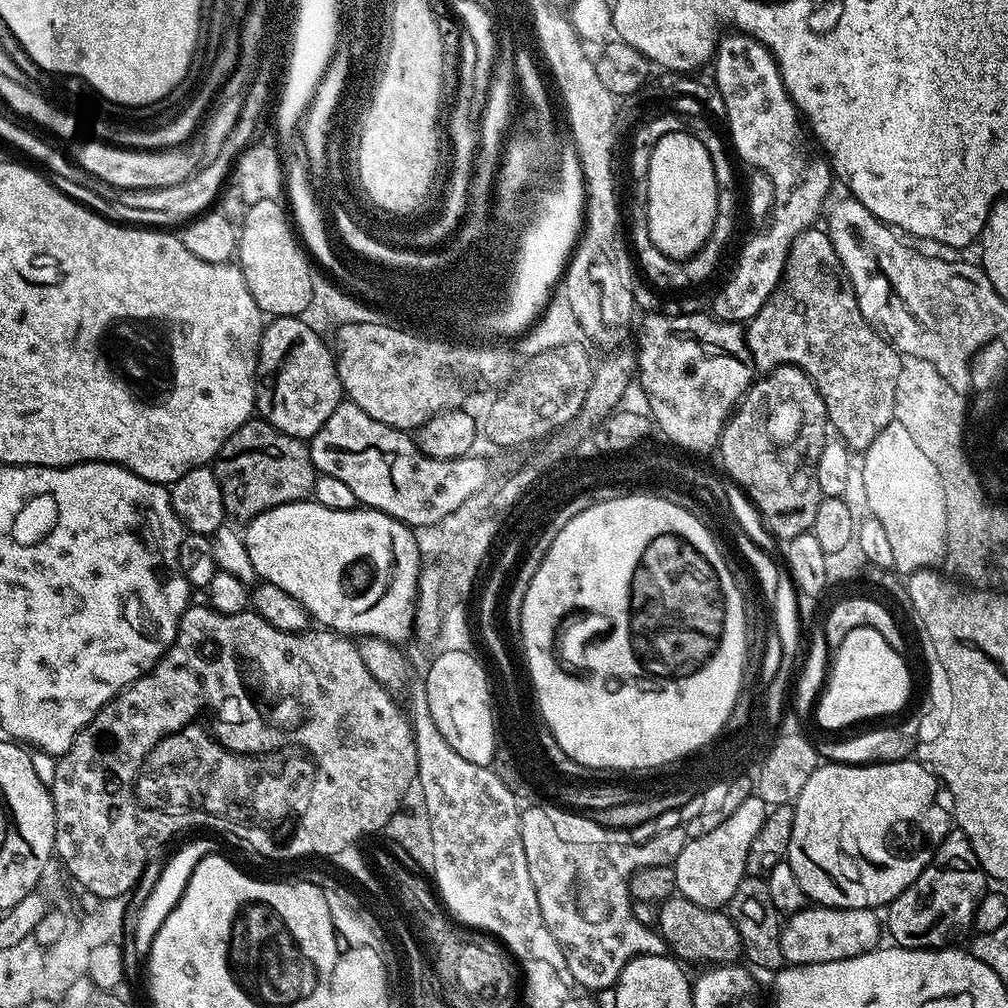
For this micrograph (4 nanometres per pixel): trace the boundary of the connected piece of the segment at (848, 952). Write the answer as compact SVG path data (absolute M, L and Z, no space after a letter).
M805 906L783 921L780 937L782 954L789 965L838 962L858 958L858 954L872 952L881 943L882 916L875 908L826 908Z

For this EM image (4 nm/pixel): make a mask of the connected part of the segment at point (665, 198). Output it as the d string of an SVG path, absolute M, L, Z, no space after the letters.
M666 134L648 154L646 215L650 242L672 259L690 259L711 238L716 216L716 171L704 149L688 136Z

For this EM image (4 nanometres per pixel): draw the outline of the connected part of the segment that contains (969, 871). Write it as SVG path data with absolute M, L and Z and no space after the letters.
M949 831L926 870L922 870L916 881L887 905L886 932L892 935L891 943L901 948L946 948L955 945L959 941L956 939L967 928L973 927L976 907L986 891L984 883L984 871L964 831Z

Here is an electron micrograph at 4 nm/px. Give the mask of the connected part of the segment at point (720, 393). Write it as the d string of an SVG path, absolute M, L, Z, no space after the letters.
M692 312L689 316L648 316L641 326L644 337L635 349L638 384L644 387L648 408L655 427L664 431L672 444L688 452L708 452L720 443L724 423L740 403L754 379L752 355L748 349L746 332L739 324L717 320L711 314Z

